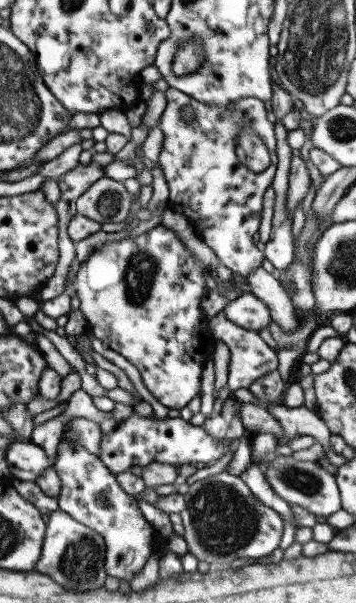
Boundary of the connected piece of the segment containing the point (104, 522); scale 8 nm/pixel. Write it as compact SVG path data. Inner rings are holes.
M60 434L52 466L60 483L58 509L101 536L105 546L104 572L108 576L130 582L132 576L142 570L144 562L152 552L164 551L168 537L158 536L156 529L144 519L136 499L120 488L115 475L96 455L86 451L80 444L70 445Z

